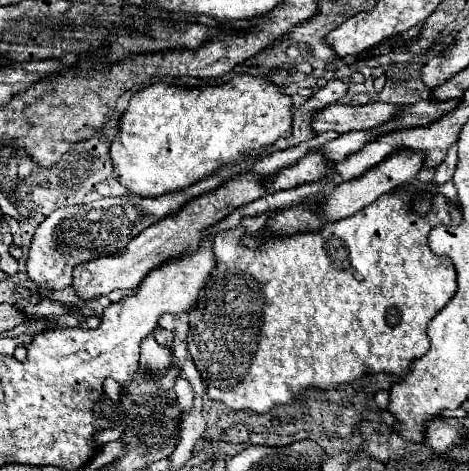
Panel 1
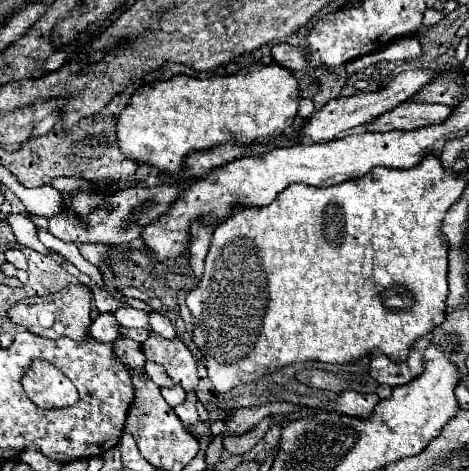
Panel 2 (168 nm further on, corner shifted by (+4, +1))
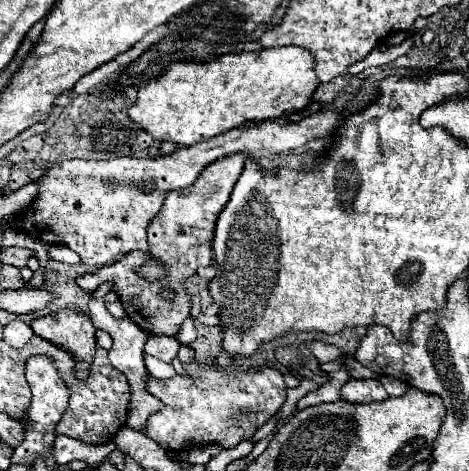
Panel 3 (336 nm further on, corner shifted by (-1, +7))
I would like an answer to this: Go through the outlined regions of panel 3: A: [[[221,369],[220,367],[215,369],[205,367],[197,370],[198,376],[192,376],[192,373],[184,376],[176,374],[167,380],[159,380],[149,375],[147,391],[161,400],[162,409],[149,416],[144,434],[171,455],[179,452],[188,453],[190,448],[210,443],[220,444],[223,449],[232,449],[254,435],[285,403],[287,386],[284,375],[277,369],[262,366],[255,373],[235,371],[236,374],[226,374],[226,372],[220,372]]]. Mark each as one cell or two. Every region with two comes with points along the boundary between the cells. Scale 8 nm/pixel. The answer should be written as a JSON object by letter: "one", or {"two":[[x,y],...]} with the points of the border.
{"A":"one"}

